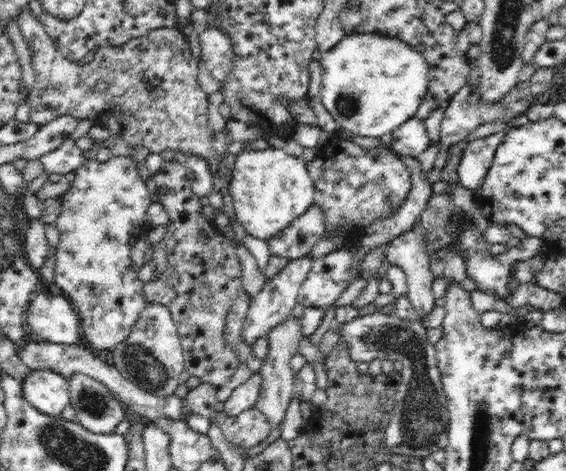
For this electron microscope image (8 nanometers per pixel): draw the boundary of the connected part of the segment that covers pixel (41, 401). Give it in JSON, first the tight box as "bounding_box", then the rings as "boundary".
{"bounding_box":[21,370,71,417],"boundary":[[[31,370],[21,382],[23,385],[24,398],[41,414],[58,417],[61,415],[62,411],[64,411],[64,408],[68,404],[71,404],[68,380],[67,377],[63,375],[50,370]]]}

